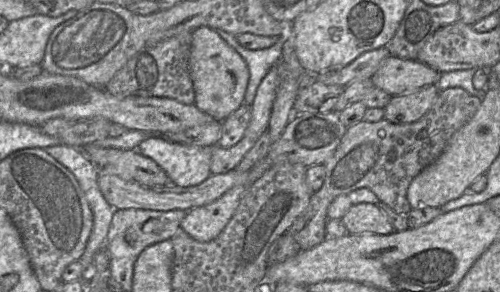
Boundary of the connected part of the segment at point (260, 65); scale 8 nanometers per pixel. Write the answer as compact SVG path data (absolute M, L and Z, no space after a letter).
M214 29L225 42L244 59L249 70L249 81L244 95L244 103L250 105L256 96L257 88L268 71L280 61L284 38L279 37L272 46L259 50L242 47L233 36L221 29Z

